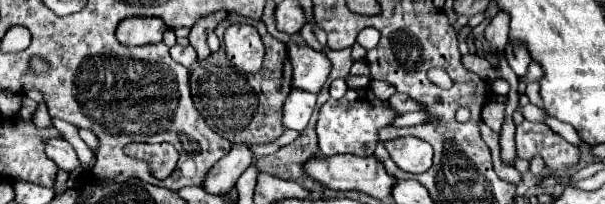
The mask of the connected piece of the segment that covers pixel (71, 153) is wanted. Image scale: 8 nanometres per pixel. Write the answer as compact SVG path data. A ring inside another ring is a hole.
M45 139L45 155L69 173L81 165L75 149L63 139Z

